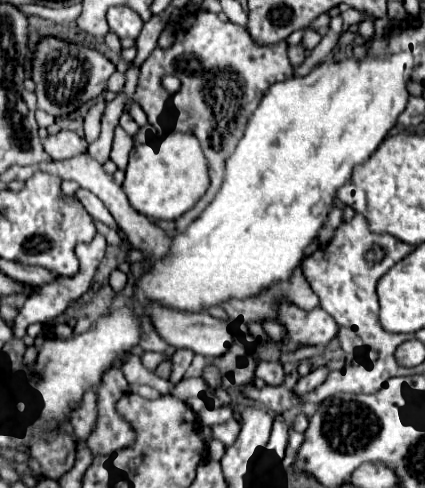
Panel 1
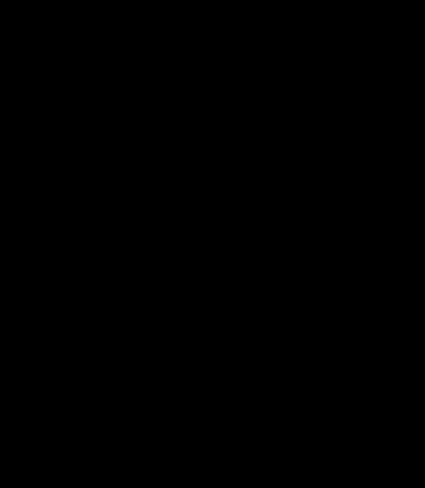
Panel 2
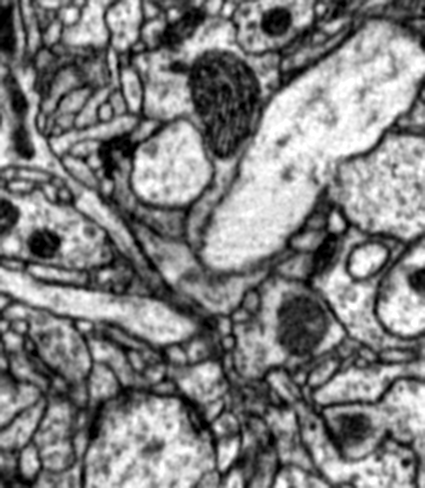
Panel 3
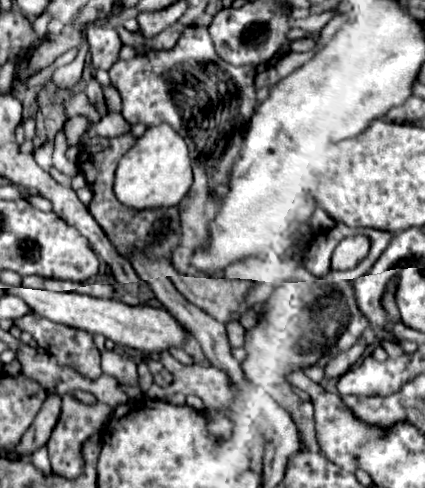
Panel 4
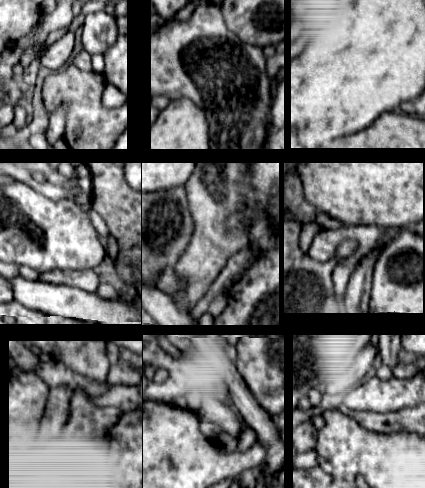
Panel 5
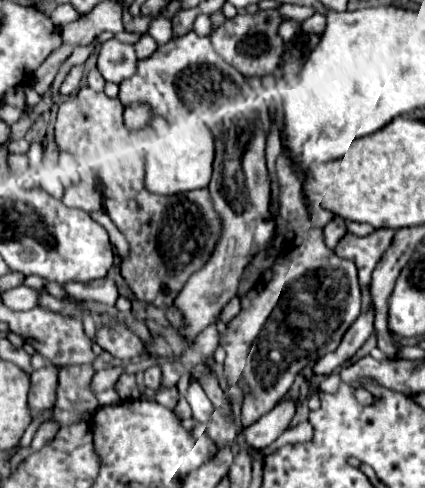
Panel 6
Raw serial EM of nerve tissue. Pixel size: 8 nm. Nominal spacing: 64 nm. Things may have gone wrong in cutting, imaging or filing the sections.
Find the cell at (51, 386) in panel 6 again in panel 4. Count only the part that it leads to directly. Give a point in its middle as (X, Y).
(45, 423)

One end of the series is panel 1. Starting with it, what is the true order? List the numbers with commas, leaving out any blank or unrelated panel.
1, 3, 4, 5, 6

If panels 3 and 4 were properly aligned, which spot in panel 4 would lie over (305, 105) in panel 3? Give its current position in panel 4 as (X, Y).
(288, 114)

